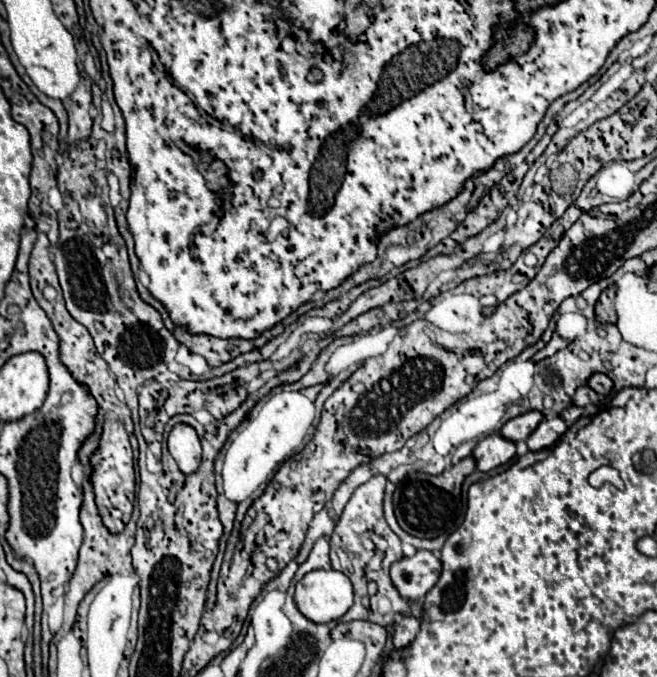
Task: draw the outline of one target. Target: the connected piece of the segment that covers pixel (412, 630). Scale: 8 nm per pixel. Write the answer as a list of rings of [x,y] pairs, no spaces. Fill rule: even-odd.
[[[403,616],[397,620],[395,624],[395,636],[393,636],[393,644],[395,648],[405,648],[407,644],[413,642],[413,638],[419,632],[419,620],[413,616]]]

